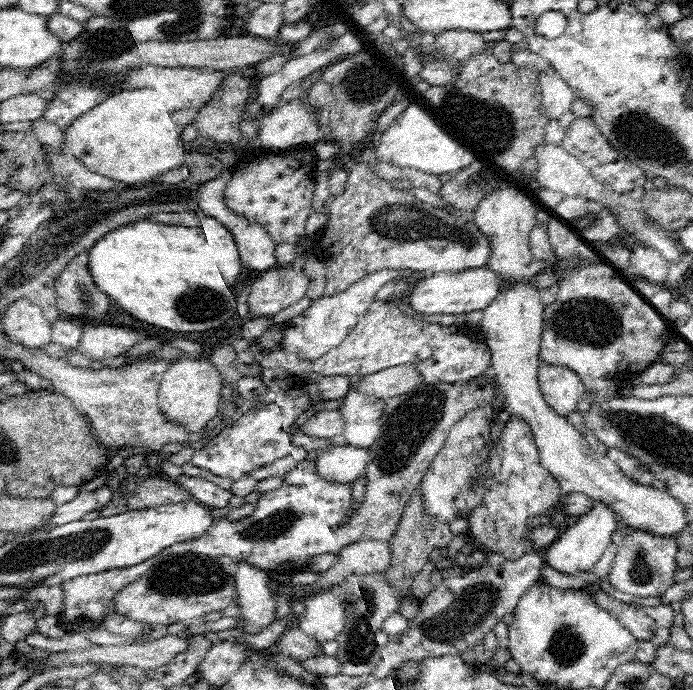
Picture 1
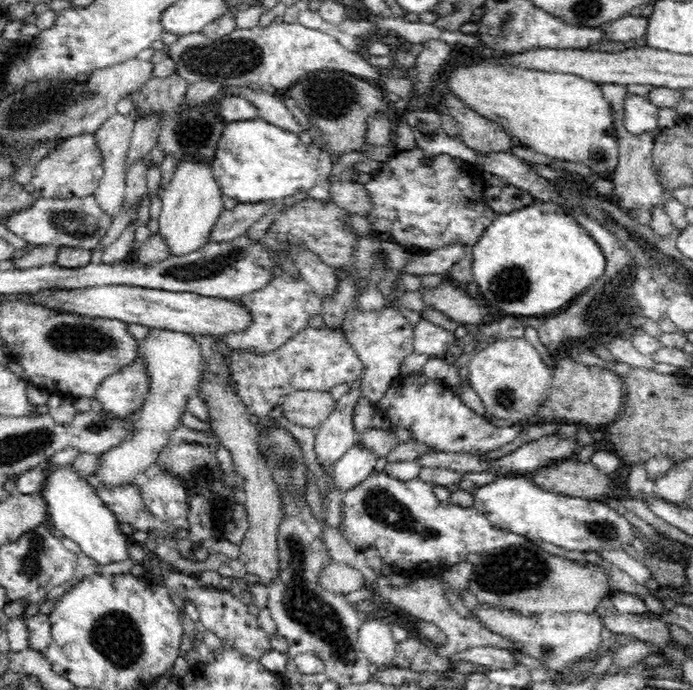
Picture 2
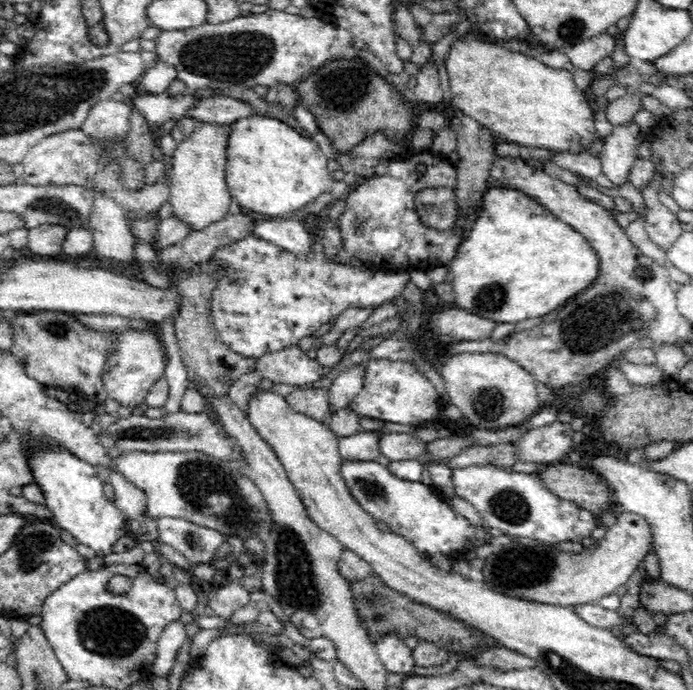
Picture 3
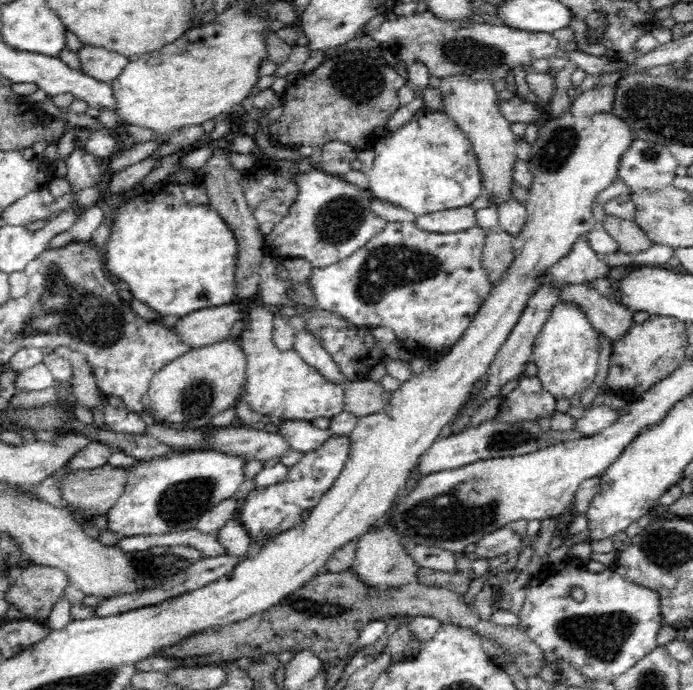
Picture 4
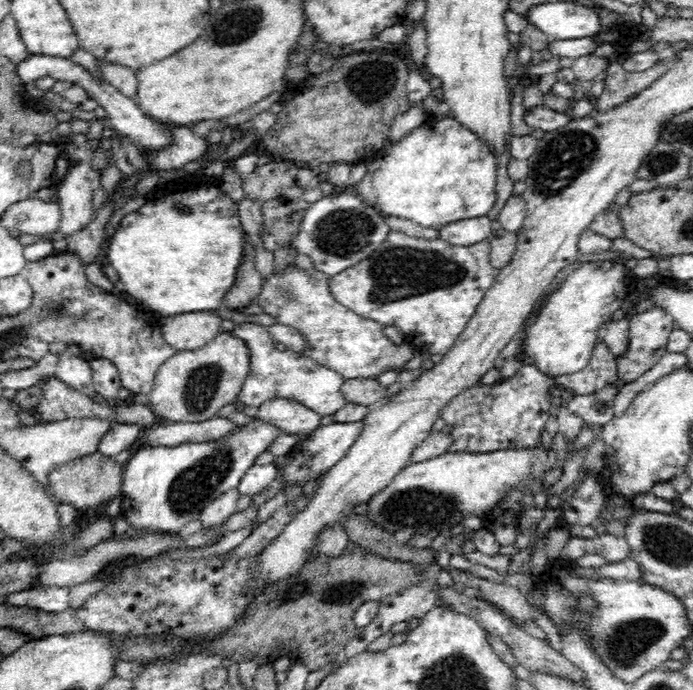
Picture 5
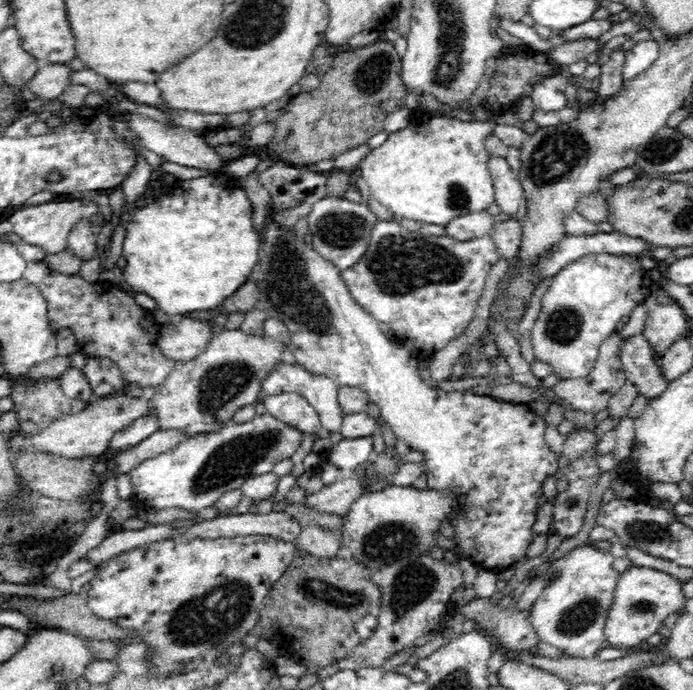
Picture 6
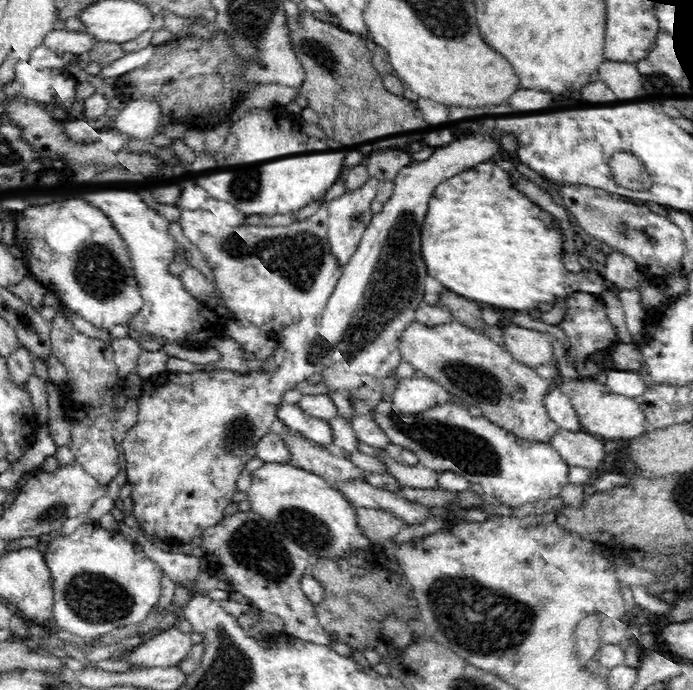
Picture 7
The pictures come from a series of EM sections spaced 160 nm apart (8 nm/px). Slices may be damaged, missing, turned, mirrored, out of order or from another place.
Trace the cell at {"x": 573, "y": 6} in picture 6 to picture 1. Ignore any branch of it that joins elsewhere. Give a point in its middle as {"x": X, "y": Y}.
{"x": 441, "y": 9}

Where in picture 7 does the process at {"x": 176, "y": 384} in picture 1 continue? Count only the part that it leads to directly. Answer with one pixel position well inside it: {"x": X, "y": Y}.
{"x": 469, "y": 365}

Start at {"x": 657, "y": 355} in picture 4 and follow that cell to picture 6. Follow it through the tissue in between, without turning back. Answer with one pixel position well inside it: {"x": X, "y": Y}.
{"x": 666, "y": 323}

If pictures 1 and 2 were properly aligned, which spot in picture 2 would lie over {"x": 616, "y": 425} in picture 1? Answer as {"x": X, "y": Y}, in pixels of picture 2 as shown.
{"x": 56, "y": 435}

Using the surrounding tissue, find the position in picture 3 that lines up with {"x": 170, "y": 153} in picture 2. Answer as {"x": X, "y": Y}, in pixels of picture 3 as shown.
{"x": 175, "y": 149}

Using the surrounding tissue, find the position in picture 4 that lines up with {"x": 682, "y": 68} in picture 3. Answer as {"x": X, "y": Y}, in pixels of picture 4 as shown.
{"x": 0, "y": 65}

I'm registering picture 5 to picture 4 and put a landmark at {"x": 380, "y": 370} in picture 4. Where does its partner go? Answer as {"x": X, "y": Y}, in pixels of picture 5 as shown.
{"x": 384, "y": 365}

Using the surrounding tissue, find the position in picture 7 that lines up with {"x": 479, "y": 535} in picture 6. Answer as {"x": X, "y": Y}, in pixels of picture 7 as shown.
{"x": 190, "y": 505}

